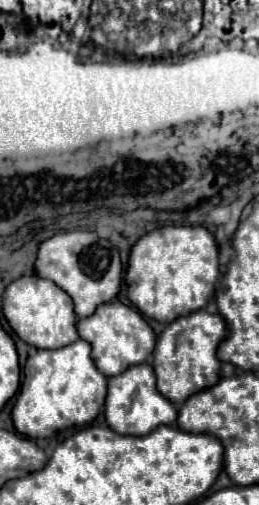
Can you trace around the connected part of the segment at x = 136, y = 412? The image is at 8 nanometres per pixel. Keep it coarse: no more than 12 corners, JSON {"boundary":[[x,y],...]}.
{"boundary":[[150,363],[110,377],[106,421],[116,433],[174,425]]}

